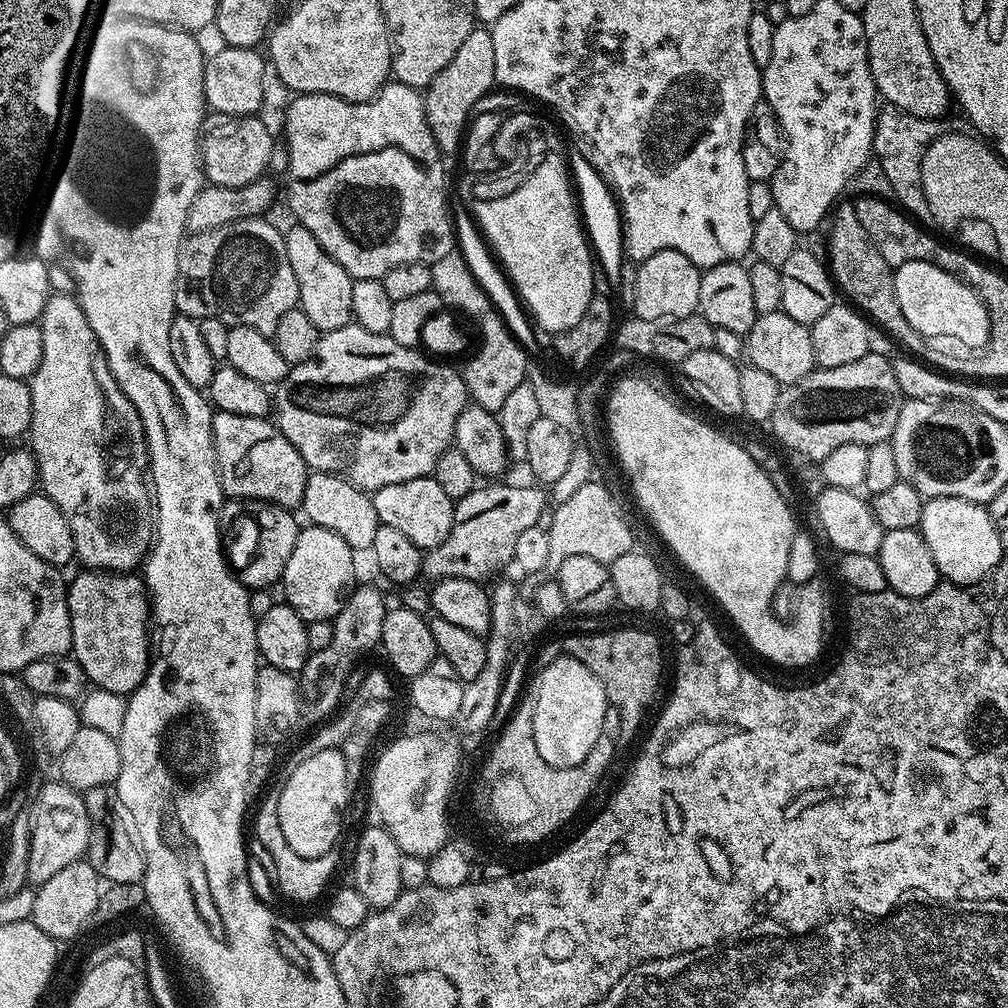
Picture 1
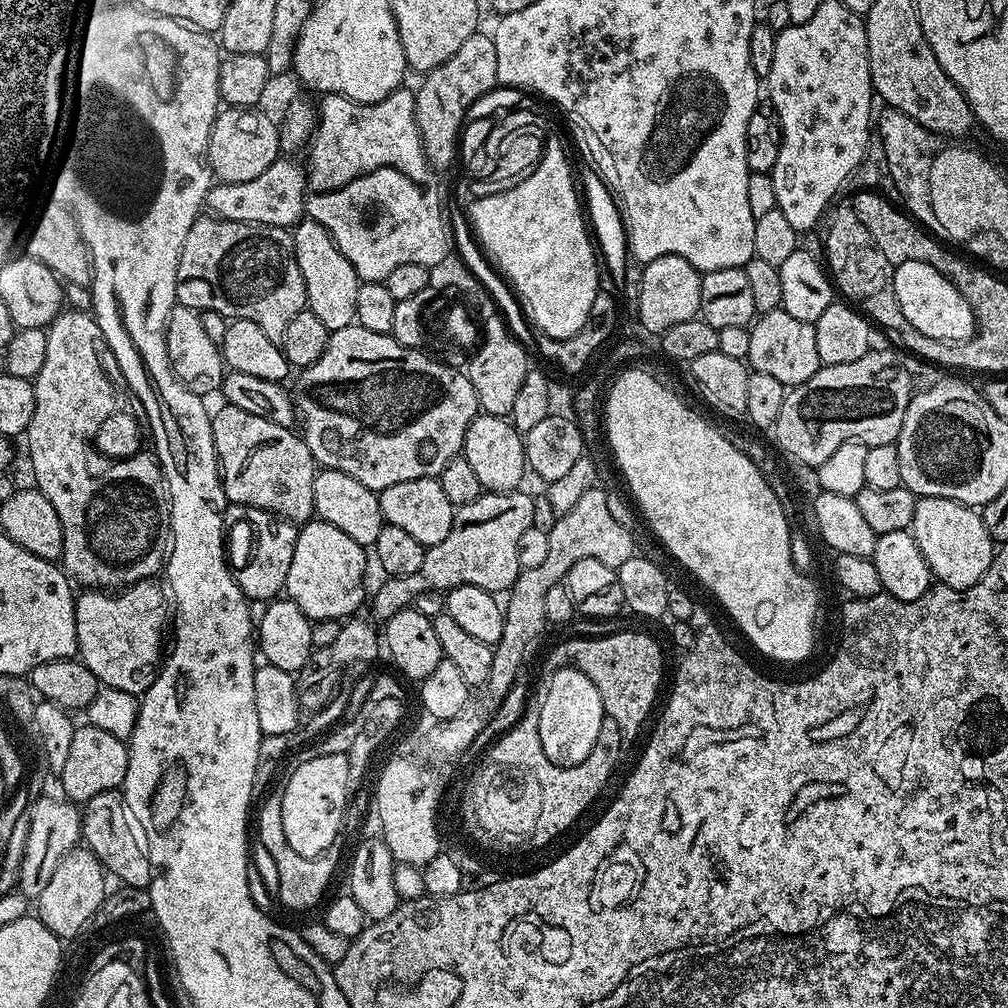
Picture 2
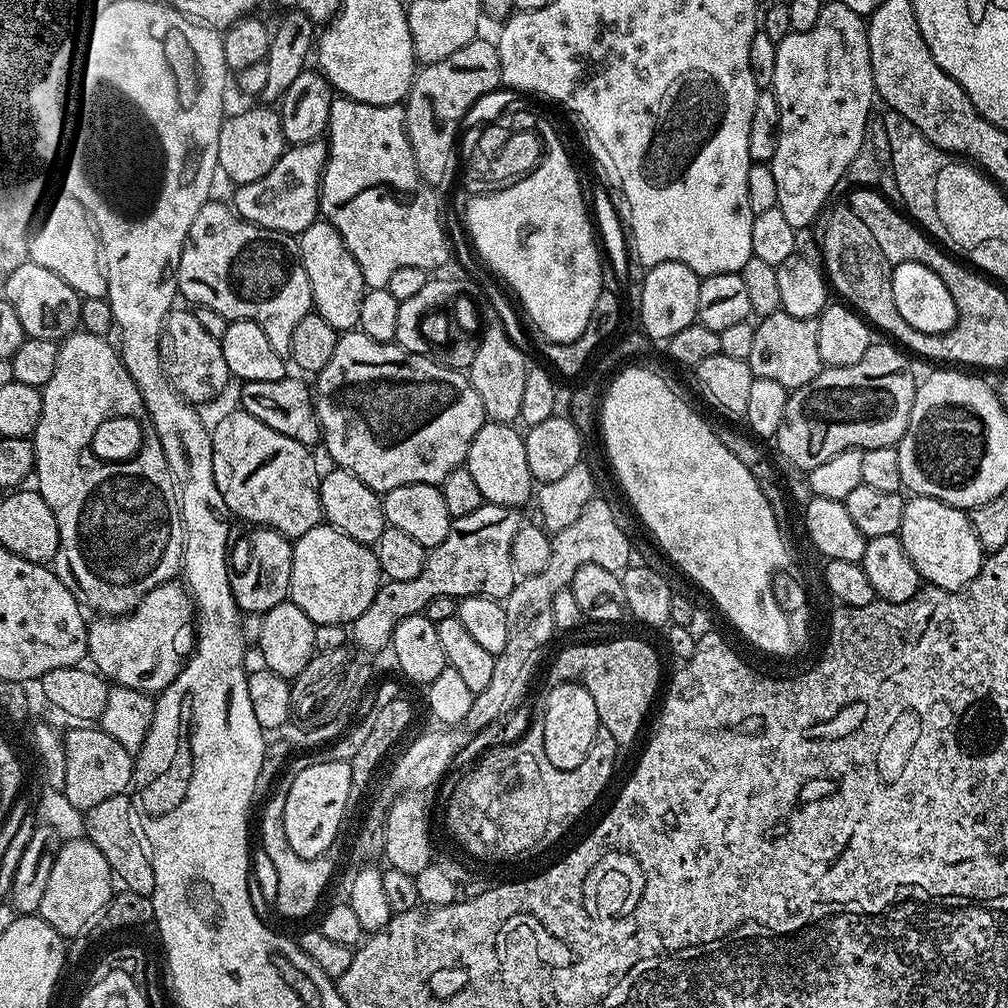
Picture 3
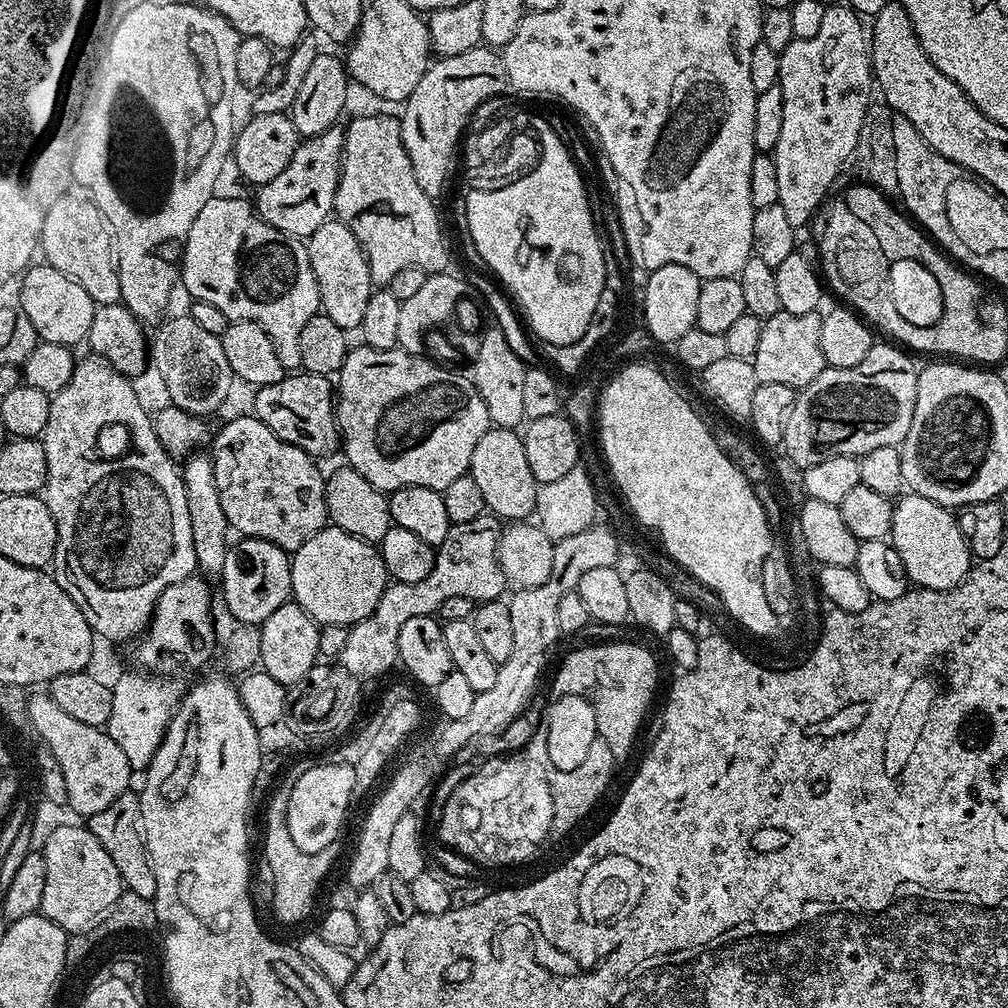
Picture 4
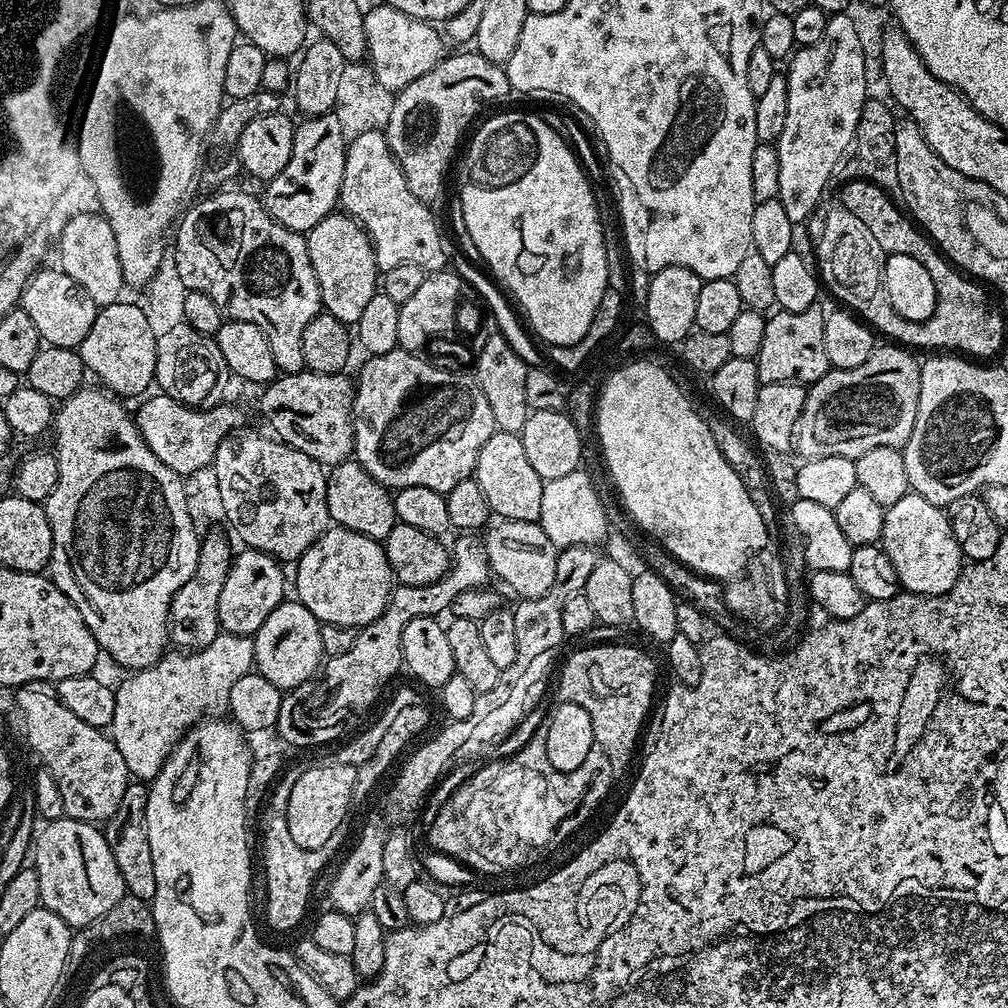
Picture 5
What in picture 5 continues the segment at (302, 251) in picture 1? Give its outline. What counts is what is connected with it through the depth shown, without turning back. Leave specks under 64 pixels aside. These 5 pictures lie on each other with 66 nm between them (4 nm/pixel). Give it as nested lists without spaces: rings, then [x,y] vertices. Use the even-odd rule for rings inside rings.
[[[333,214],[322,218],[318,226],[310,229],[306,239],[310,266],[314,266],[314,278],[320,287],[323,311],[338,318],[338,322],[355,326],[370,298],[374,298],[378,291],[376,255],[367,230],[347,214]]]

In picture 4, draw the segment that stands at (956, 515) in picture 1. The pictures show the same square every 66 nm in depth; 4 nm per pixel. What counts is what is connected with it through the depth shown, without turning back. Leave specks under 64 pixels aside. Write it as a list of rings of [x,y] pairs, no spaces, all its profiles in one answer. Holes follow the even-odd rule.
[[[915,494],[901,495],[895,501],[890,543],[898,550],[898,558],[902,558],[909,581],[918,588],[943,593],[959,588],[974,564],[959,519],[938,502]]]

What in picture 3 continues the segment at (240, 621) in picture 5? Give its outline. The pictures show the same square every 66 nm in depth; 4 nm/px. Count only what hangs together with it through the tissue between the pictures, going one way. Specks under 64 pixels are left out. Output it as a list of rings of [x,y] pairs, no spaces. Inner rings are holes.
[[[253,527],[244,540],[240,561],[229,571],[234,602],[244,614],[263,614],[289,599],[293,541],[272,528]]]

